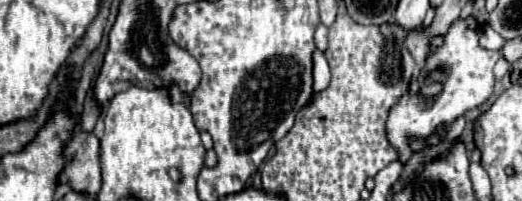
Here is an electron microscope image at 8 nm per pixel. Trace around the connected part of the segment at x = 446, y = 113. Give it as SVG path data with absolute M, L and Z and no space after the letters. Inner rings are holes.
M475 16L459 18L451 24L443 38L443 44L429 54L425 68L417 76L417 94L405 94L389 112L387 138L399 150L399 158L405 164L411 158L409 138L425 138L437 130L439 124L455 122L467 110L481 106L493 94L493 66L501 54L479 46L479 22Z

